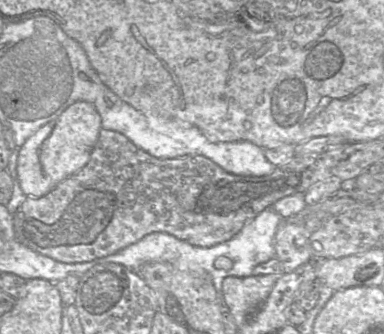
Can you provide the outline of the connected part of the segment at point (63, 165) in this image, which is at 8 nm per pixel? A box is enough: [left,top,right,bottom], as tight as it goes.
[17,101,101,197]

